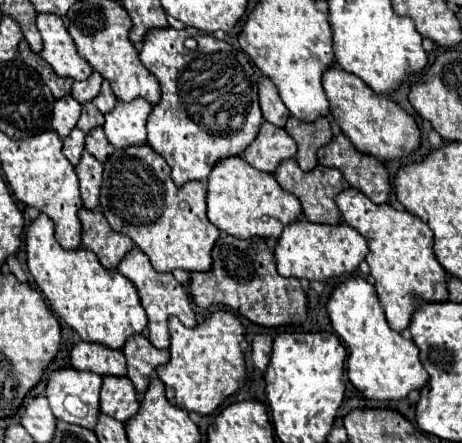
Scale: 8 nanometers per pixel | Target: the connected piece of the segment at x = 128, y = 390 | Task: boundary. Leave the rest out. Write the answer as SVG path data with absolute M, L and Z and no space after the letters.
M104 377L100 391L100 407L104 415L114 417L116 421L130 421L138 409L138 395L128 377Z

